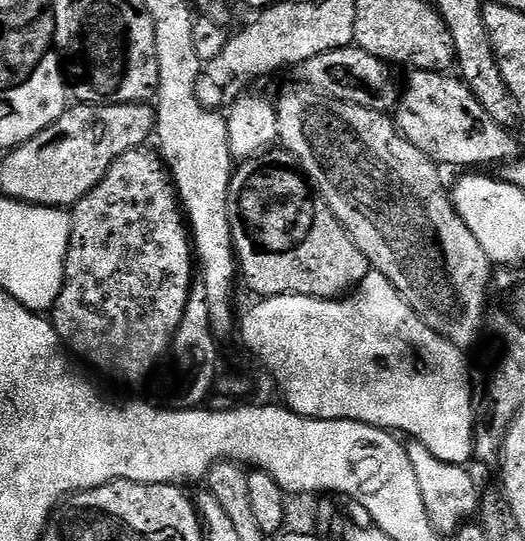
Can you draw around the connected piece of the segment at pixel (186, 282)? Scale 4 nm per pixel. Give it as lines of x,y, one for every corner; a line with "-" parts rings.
138,148
123,152
107,168
106,175
71,207
73,223
65,261
65,286
59,292
57,302
51,311
53,327
62,343
70,351
73,349
79,357
86,358
95,369
102,370
103,373
110,374
111,377
118,378
121,382
141,382
149,373
149,377
154,373
155,367
166,357
171,339
177,332
177,325
183,320
185,305
189,302
189,295
195,285
195,255
187,222
183,217
181,203
177,197
173,175
170,174
169,167
165,165
165,159
161,157
160,153
156,149
147,149

